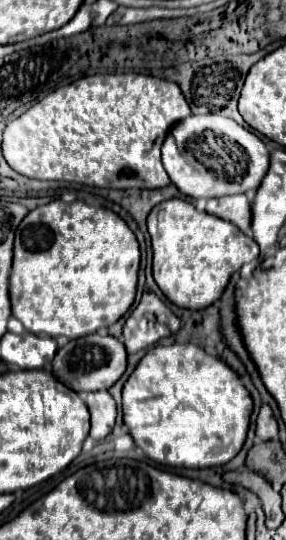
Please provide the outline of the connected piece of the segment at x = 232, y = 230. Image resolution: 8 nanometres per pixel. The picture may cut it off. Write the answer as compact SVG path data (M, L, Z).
M173 198L155 205L147 217L153 247L153 279L163 295L181 309L203 309L217 301L229 277L245 263L259 259L257 243L233 223L197 211L193 204Z

